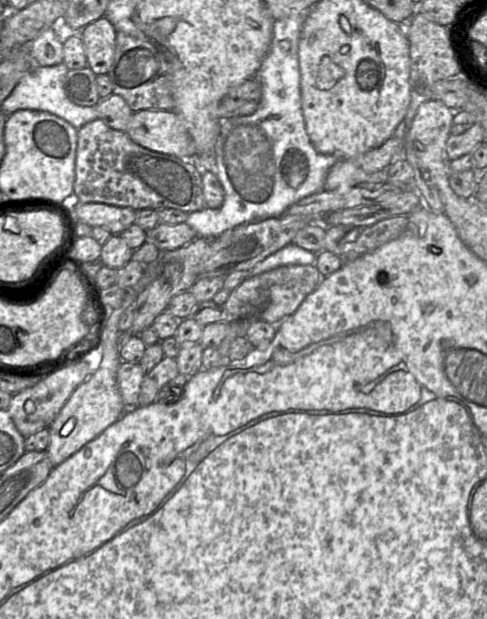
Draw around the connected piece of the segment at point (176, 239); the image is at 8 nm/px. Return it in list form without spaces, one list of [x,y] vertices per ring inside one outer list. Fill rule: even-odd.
[[[159,223],[146,231],[146,242],[155,245],[161,252],[183,247],[197,237],[196,232],[186,223]]]

